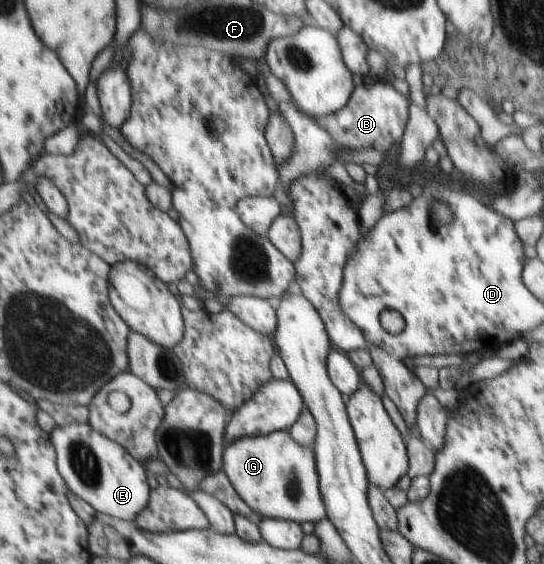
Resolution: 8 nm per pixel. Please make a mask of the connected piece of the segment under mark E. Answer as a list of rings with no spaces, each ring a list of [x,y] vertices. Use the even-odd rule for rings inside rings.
[[[89,421],[57,426],[52,435],[59,455],[59,468],[68,486],[96,511],[134,521],[148,508],[153,491],[149,471],[124,445],[96,431]]]

